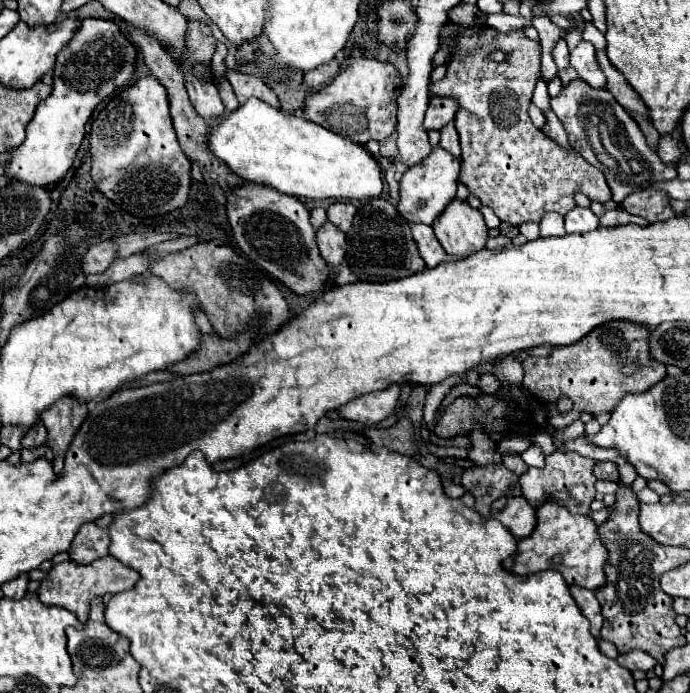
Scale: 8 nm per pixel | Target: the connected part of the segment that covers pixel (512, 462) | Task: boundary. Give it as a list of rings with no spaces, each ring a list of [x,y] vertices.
[[[504,454],[502,456],[502,462],[504,462],[504,466],[508,466],[508,470],[512,470],[512,472],[516,472],[516,474],[522,474],[528,466],[524,464],[524,460],[520,458],[520,454]]]

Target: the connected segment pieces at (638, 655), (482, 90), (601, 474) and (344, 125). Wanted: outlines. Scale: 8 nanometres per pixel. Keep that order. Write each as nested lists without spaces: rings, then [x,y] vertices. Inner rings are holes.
[[[632,650],[628,654],[620,654],[618,656],[618,664],[624,666],[624,668],[628,668],[628,670],[644,670],[644,672],[648,672],[658,662],[650,654],[644,654],[642,650]]]
[[[484,26],[478,32],[460,34],[456,38],[456,56],[448,62],[448,72],[442,80],[432,82],[430,92],[442,98],[454,98],[458,102],[458,112],[454,116],[454,124],[458,130],[460,146],[462,146],[462,170],[460,182],[480,198],[480,202],[496,212],[502,222],[512,226],[520,226],[524,222],[540,222],[544,212],[560,212],[566,214],[576,206],[574,192],[584,192],[590,200],[606,202],[610,200],[608,184],[604,182],[604,174],[594,166],[588,166],[580,154],[564,152],[548,138],[542,130],[538,130],[530,116],[528,106],[540,76],[540,42],[534,42],[524,36],[522,30],[514,32],[498,32],[492,26]],[[494,50],[502,50],[506,54],[504,62],[494,62],[488,56]]]
[[[610,460],[606,462],[596,462],[594,466],[594,476],[596,478],[602,478],[602,480],[612,480],[612,482],[618,482],[618,466]]]
[[[356,58],[346,70],[342,70],[328,86],[320,88],[306,100],[304,118],[332,130],[356,144],[370,140],[386,140],[396,130],[396,98],[402,90],[402,76],[398,68],[378,58]]]

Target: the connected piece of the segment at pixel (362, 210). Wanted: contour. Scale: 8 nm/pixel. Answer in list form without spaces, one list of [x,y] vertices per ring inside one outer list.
[[[370,198],[364,202],[356,202],[358,214],[350,232],[346,234],[348,250],[346,262],[350,264],[352,272],[366,282],[390,282],[400,280],[404,276],[412,276],[426,268],[424,260],[418,254],[418,246],[412,238],[408,222],[398,214],[396,206],[382,198]]]

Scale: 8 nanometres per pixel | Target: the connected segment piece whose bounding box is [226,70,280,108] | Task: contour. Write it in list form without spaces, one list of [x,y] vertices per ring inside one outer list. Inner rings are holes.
[[[228,70],[226,72],[226,80],[232,84],[240,104],[244,104],[250,96],[256,96],[256,98],[264,100],[266,104],[270,104],[274,108],[280,108],[280,102],[276,98],[276,94],[260,78],[250,76],[250,74],[242,74],[238,70]]]

